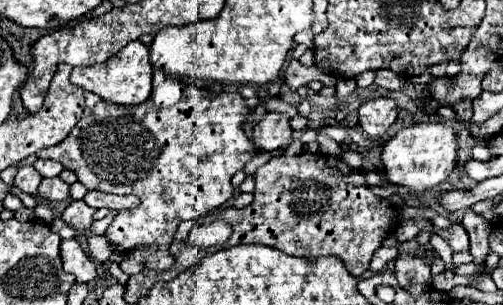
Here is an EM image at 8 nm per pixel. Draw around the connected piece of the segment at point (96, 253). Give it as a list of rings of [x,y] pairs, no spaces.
[[[105,235],[91,236],[86,238],[88,244],[88,250],[90,250],[90,258],[94,262],[106,262],[112,254],[112,248],[110,248],[110,242]]]

